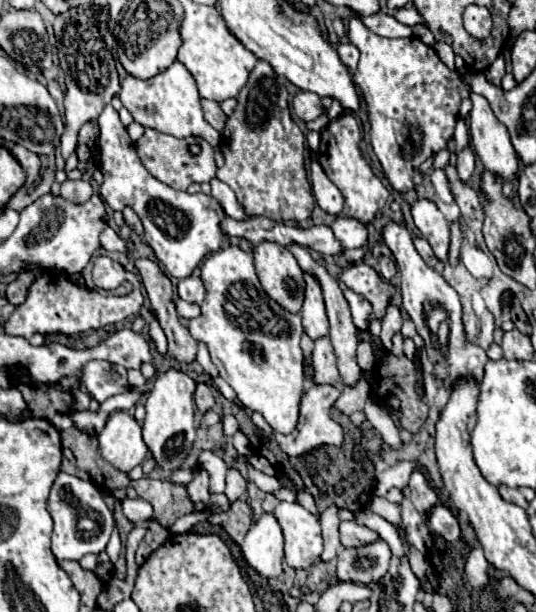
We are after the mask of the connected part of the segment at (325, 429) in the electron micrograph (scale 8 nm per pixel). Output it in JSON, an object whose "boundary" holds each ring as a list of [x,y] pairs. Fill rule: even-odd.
{"boundary":[[[315,385],[313,389],[309,389],[303,399],[301,399],[301,413],[299,413],[299,423],[295,427],[293,433],[289,435],[281,435],[281,433],[273,433],[279,447],[289,455],[289,457],[299,457],[311,449],[317,449],[319,445],[341,445],[343,443],[343,429],[329,417],[329,409],[333,407],[333,403],[339,397],[339,389],[331,387],[331,385]]]}

